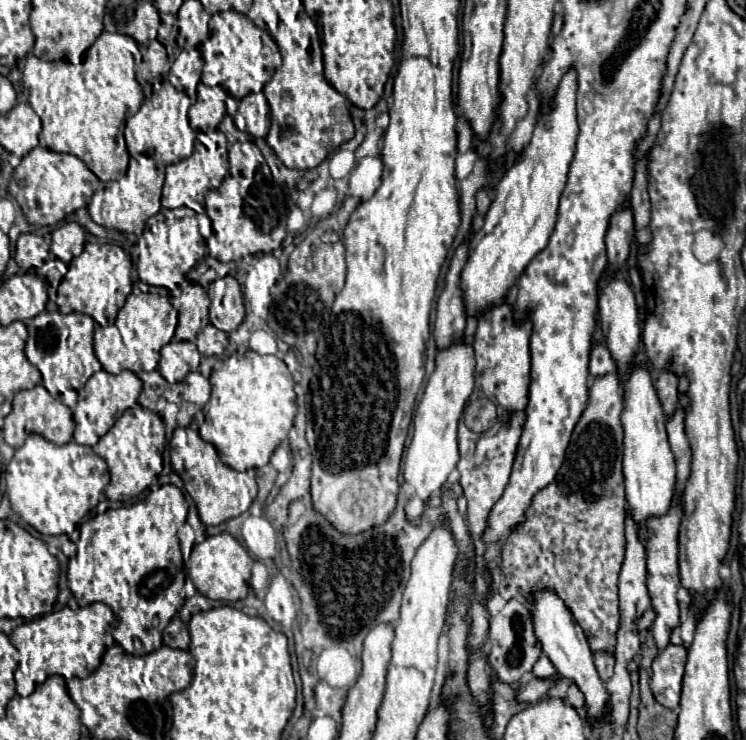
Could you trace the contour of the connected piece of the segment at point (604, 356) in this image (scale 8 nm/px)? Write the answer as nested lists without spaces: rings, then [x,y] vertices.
[[[593,343],[591,357],[589,357],[589,373],[593,377],[597,377],[597,375],[605,375],[605,373],[609,373],[613,369],[615,369],[615,361],[613,361],[609,349],[605,345]]]

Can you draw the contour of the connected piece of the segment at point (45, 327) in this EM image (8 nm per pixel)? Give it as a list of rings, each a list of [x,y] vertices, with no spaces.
[[[59,311],[55,313],[39,313],[33,319],[25,321],[29,339],[25,347],[27,359],[41,371],[43,386],[53,399],[59,399],[67,407],[75,407],[77,403],[77,389],[85,385],[85,381],[101,369],[101,363],[97,361],[93,353],[93,327],[95,321],[89,315],[83,313],[69,313],[63,315]]]

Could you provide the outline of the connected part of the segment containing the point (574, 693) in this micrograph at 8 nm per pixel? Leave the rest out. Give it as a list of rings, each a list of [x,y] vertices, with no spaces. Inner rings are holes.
[[[571,685],[571,687],[569,687],[569,691],[567,691],[567,703],[569,703],[571,707],[575,707],[575,709],[579,709],[579,707],[585,705],[585,697],[583,697],[583,693],[579,691],[577,685]]]

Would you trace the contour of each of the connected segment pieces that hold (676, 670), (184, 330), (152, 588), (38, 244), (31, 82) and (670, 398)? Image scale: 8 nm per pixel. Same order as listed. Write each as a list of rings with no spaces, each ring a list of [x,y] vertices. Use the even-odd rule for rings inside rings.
[[[667,645],[653,659],[651,691],[655,699],[667,707],[677,709],[681,697],[681,681],[687,663],[687,649],[683,645]]]
[[[190,283],[177,301],[178,324],[173,340],[195,341],[197,333],[209,323],[209,295],[201,285]]]
[[[169,483],[131,507],[109,509],[79,527],[76,555],[67,568],[68,587],[81,607],[95,601],[111,607],[119,618],[112,635],[129,655],[147,655],[159,649],[163,629],[183,605],[173,585],[183,579],[177,531],[187,515],[183,493]]]
[[[23,233],[15,247],[15,261],[21,269],[39,269],[51,257],[49,245],[43,237],[33,233]]]
[[[103,31],[99,39],[91,45],[87,63],[83,63],[85,55],[80,65],[67,61],[49,63],[37,59],[35,55],[29,55],[23,69],[22,82],[29,89],[29,103],[43,121],[43,134],[39,136],[39,145],[57,153],[71,153],[79,157],[101,181],[117,181],[127,171],[130,155],[122,131],[129,107],[141,107],[143,103],[143,91],[135,79],[133,55],[123,45],[129,41],[131,39],[127,35]]]
[[[663,369],[655,381],[655,387],[659,391],[659,401],[667,417],[677,409],[677,385],[679,377],[675,377],[675,373],[667,373],[667,369]]]

